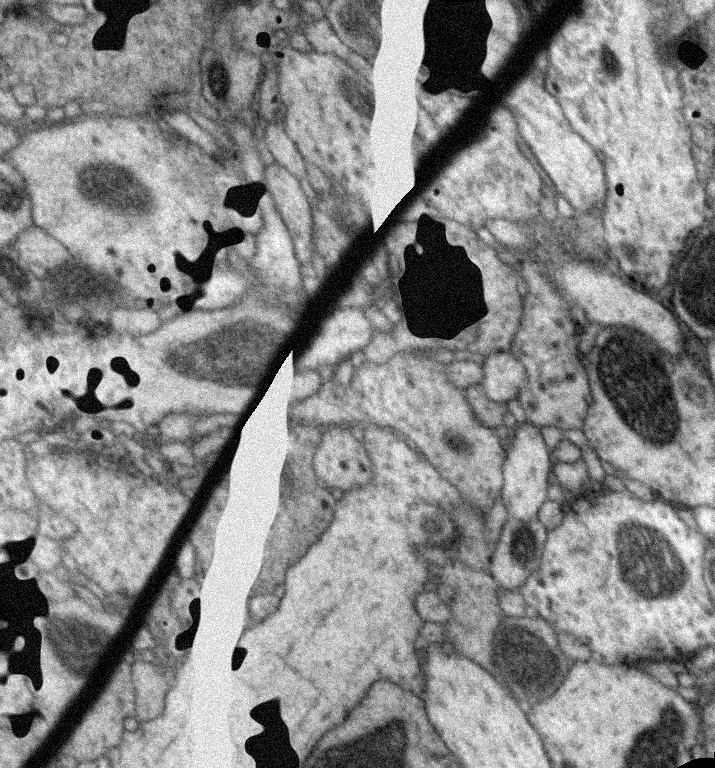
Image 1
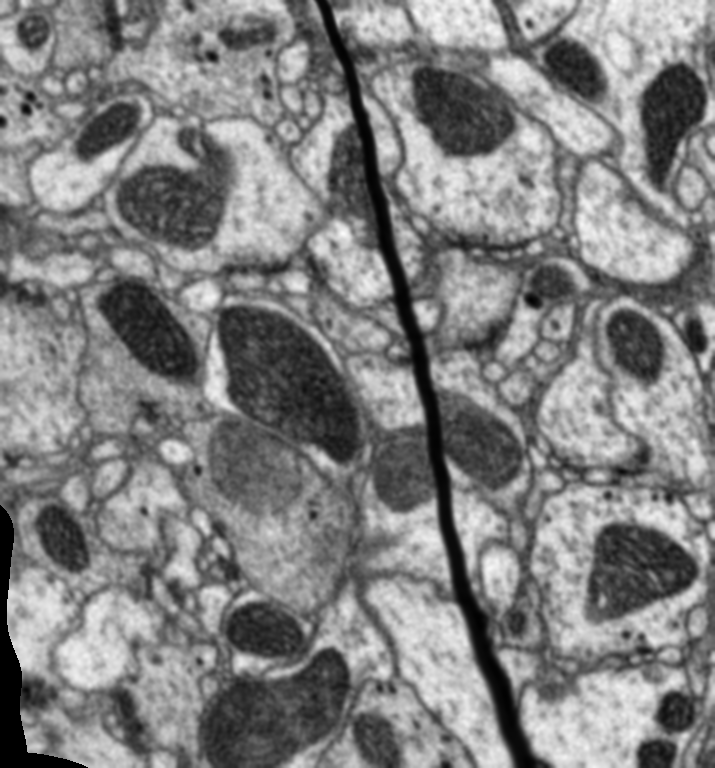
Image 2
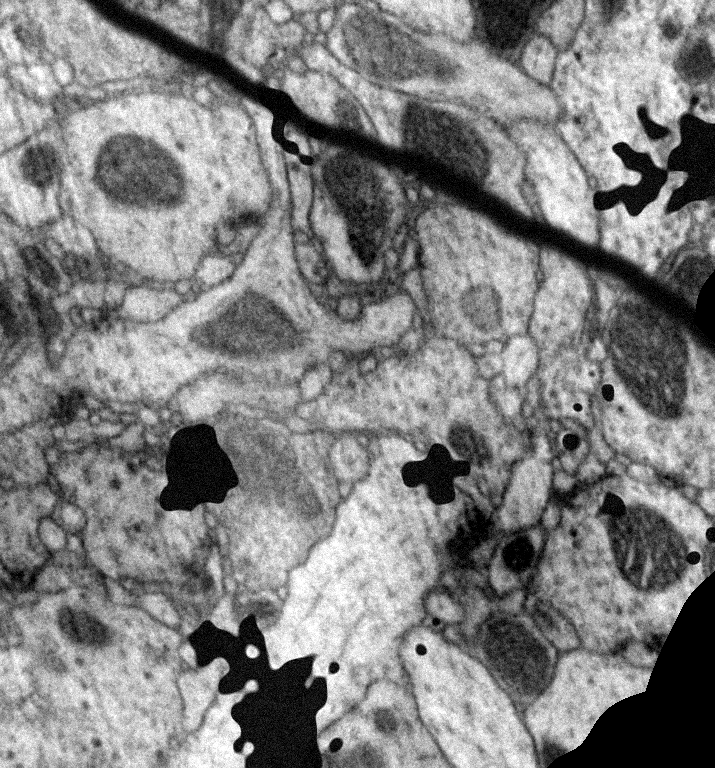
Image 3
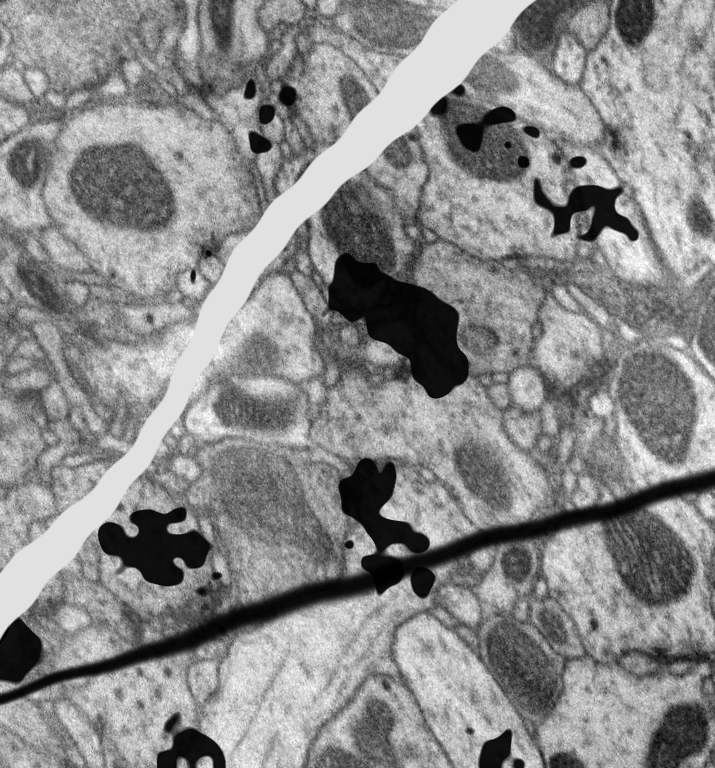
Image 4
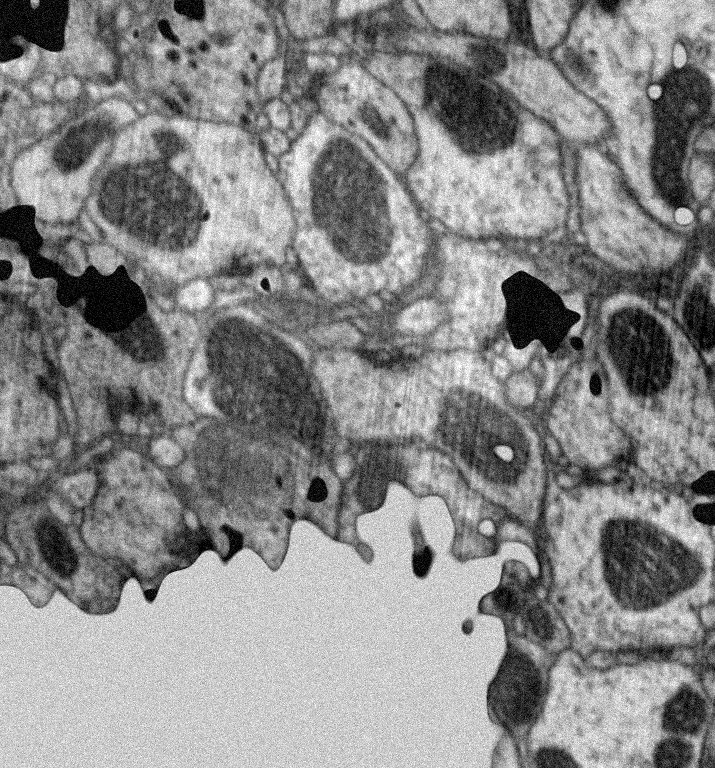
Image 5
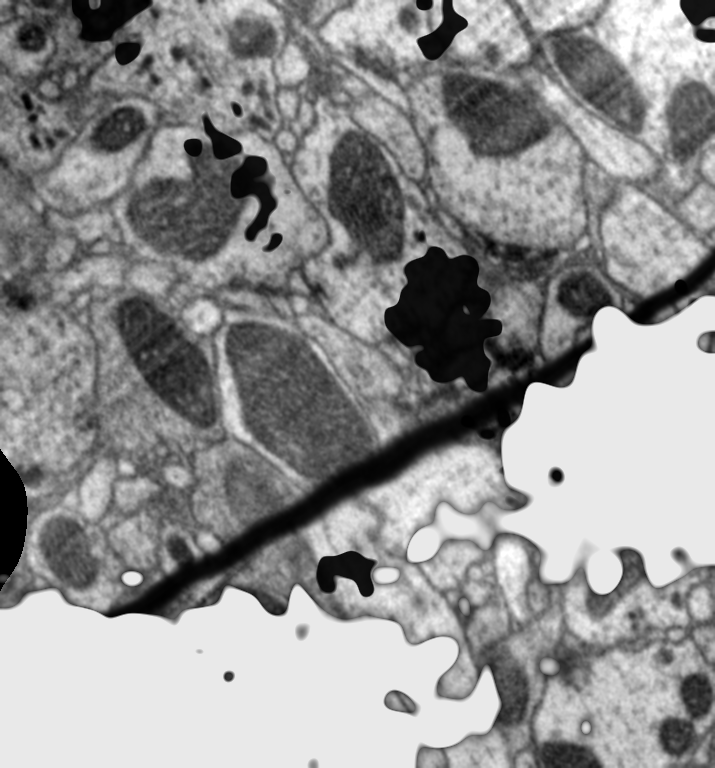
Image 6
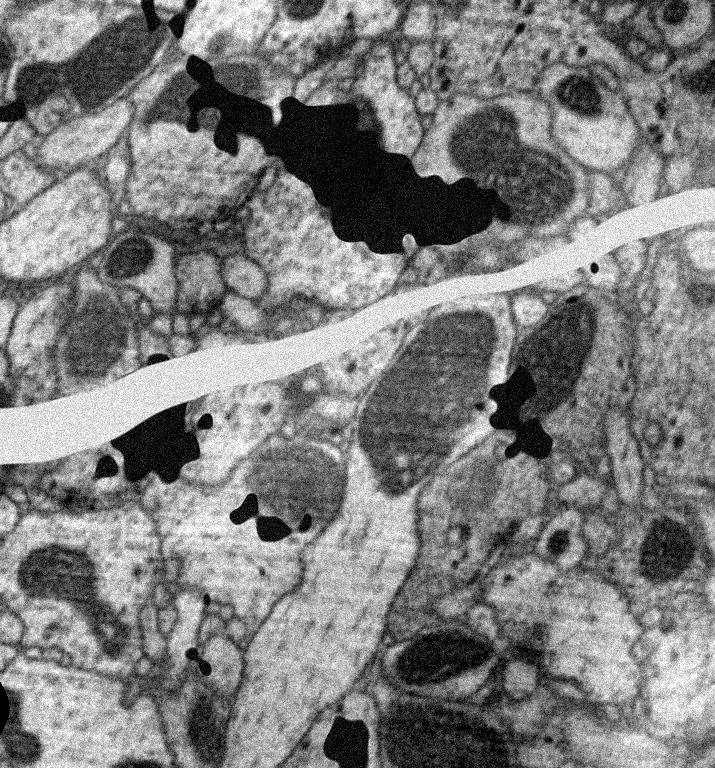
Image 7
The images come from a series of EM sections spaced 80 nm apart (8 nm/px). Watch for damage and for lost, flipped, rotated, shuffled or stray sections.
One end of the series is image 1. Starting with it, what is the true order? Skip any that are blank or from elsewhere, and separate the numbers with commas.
1, 3, 4, 5, 2, 6, 7

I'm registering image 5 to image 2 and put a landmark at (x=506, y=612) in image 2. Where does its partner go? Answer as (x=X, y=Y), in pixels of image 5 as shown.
(x=528, y=605)

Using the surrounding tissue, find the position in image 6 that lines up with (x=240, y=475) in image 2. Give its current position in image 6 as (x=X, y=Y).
(x=247, y=504)

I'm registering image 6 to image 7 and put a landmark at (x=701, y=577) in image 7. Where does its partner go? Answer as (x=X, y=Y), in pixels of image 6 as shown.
(x=33, y=574)

